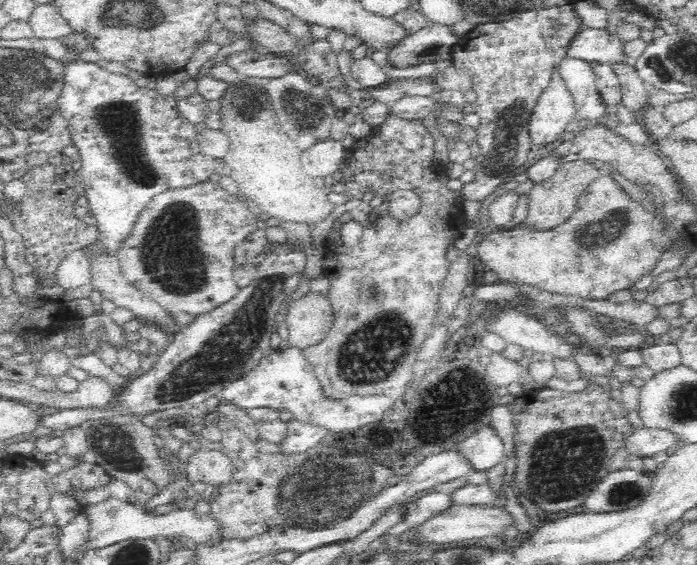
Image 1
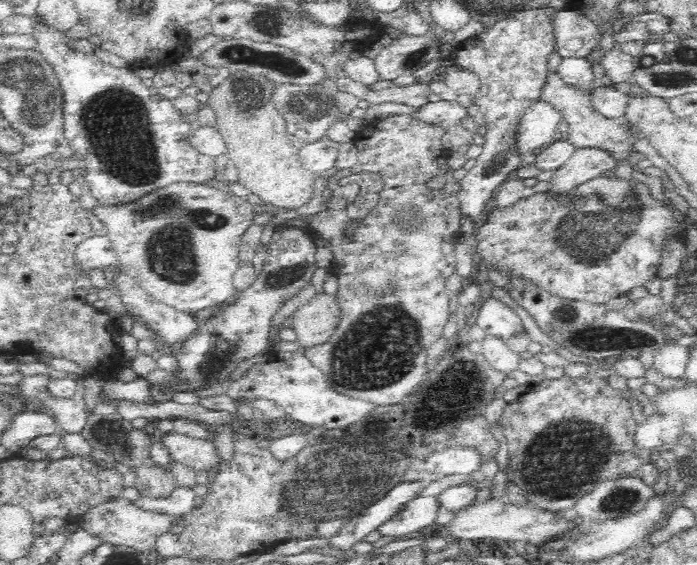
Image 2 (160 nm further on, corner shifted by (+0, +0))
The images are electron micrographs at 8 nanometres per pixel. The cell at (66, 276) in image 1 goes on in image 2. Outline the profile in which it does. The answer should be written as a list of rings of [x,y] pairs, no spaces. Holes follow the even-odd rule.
[[[92,236],[78,244],[74,254],[74,261],[77,265],[82,265],[79,275],[87,275],[86,268],[104,269],[119,263],[117,255],[114,253],[113,245],[106,236]]]

